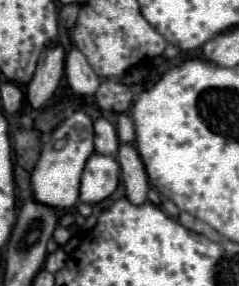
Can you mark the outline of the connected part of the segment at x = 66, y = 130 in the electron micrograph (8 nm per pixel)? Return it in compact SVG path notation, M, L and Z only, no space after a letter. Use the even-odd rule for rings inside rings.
M84 111L72 113L58 129L54 129L52 141L42 147L42 157L32 173L32 189L34 197L40 203L46 203L56 209L70 209L78 203L78 189L80 189L80 175L82 167L86 165L86 159L94 153L94 129L92 119ZM80 131L80 133L76 133ZM58 139L64 139L66 145L62 149L56 149L54 143Z

